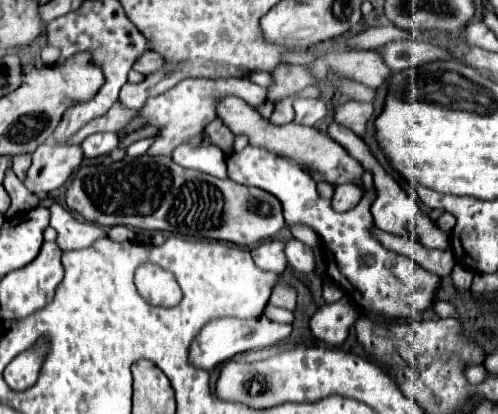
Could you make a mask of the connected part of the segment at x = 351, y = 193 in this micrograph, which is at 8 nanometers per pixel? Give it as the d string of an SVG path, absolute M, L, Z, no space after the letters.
M341 184L335 188L331 204L335 210L349 210L351 206L355 206L359 196L361 196L361 190L355 184Z

